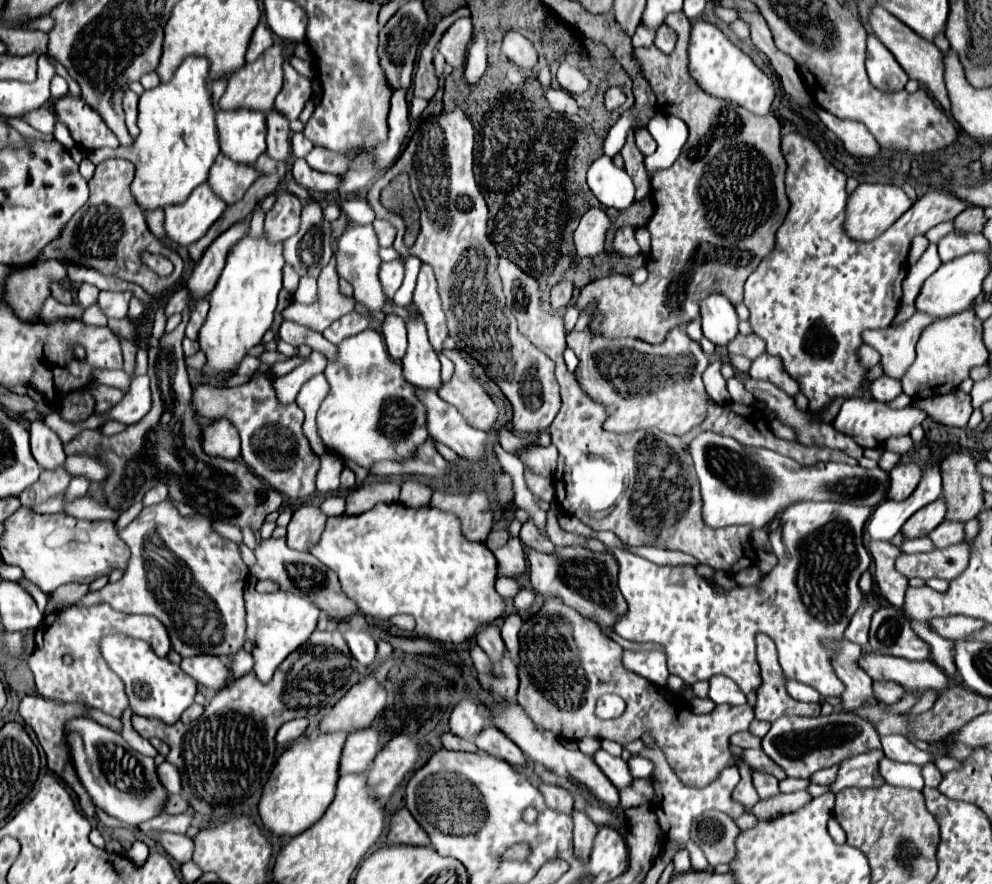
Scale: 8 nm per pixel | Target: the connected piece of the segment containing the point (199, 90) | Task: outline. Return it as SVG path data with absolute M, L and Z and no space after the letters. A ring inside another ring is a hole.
M186 57L172 81L148 89L140 97L138 127L140 135L130 147L90 151L88 159L98 165L108 157L124 157L136 165L130 191L144 211L180 205L186 197L208 179L208 171L220 153L214 125L216 107L206 85L208 61L204 57Z

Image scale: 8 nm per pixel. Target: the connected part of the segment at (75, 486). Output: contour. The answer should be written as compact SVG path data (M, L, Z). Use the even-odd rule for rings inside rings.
M74 477L70 481L70 485L68 485L68 489L66 489L64 495L66 495L66 501L74 501L76 497L86 495L86 491L88 491L88 481L82 479L82 477Z

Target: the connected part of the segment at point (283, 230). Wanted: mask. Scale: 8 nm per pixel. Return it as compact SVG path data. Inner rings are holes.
M278 191L274 207L266 213L264 233L268 241L284 241L298 233L300 229L302 203L294 193Z

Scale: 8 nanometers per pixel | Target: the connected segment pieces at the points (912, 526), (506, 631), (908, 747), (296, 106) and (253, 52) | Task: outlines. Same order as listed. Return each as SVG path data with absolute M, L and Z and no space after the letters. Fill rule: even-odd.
M938 499L932 505L916 511L910 517L910 521L904 523L904 529L900 529L900 533L904 535L904 539L926 537L934 527L938 527L944 521L944 515L946 515L946 505L942 499Z
M512 613L504 619L502 625L502 639L506 643L506 649L510 653L510 657L517 663L519 661L519 633L522 627L522 619L518 613Z
M900 735L882 737L882 749L884 749L884 755L892 761L914 763L914 765L926 765L932 761L932 755L928 751L918 751L906 737L900 737Z
M284 59L282 71L284 71L284 87L278 93L274 107L288 119L298 119L306 101L312 97L312 79L300 77L292 69L292 65L288 65L288 59Z
M262 19L260 25L256 27L254 35L252 35L252 41L250 41L250 47L246 53L246 61L256 61L256 57L260 57L260 53L264 53L264 49L270 49L272 43L274 43L272 31L268 29L266 21Z

